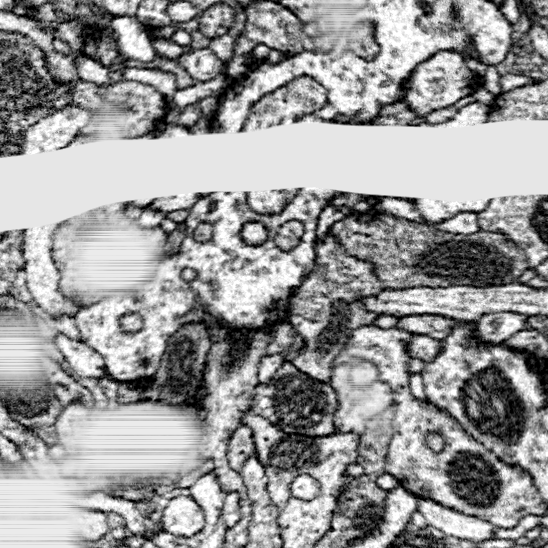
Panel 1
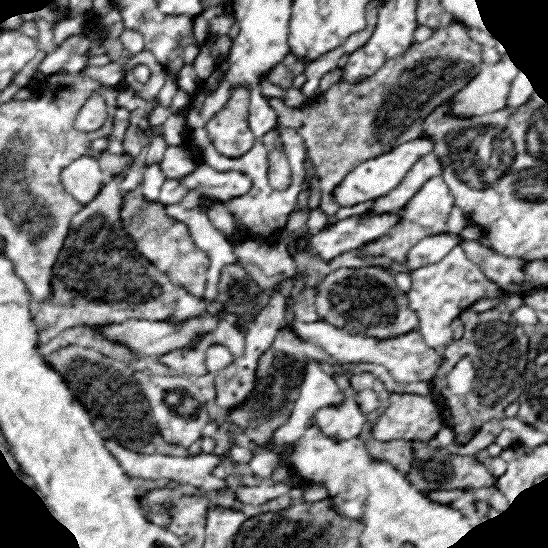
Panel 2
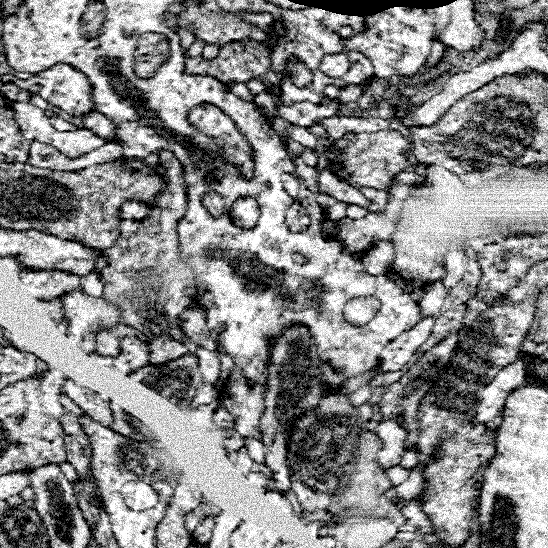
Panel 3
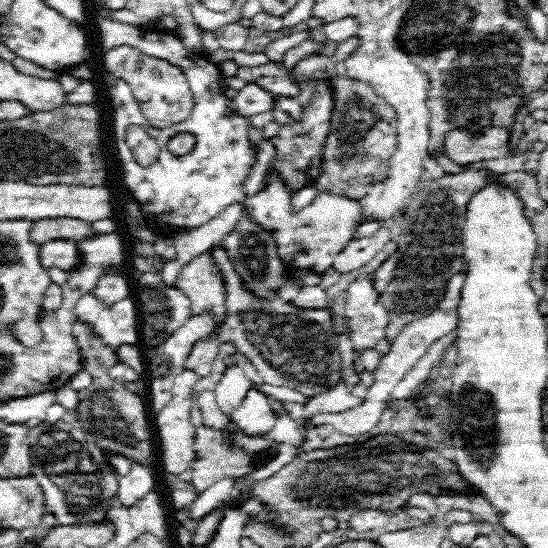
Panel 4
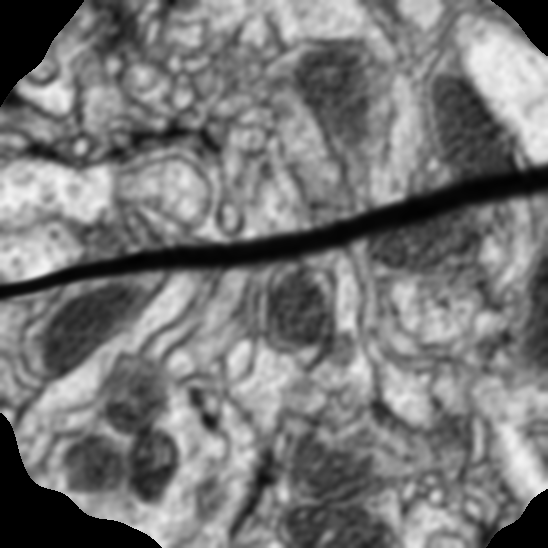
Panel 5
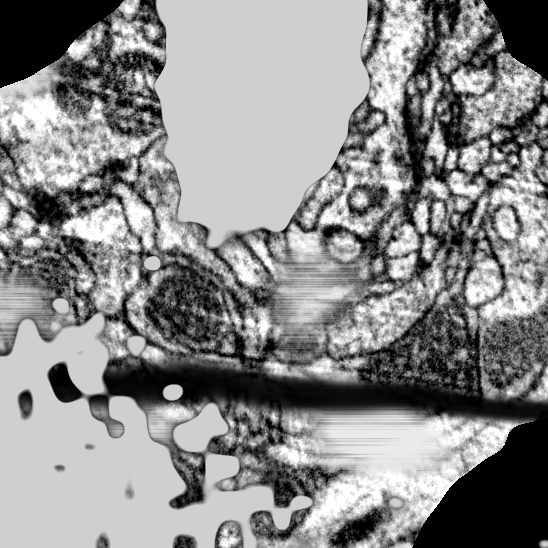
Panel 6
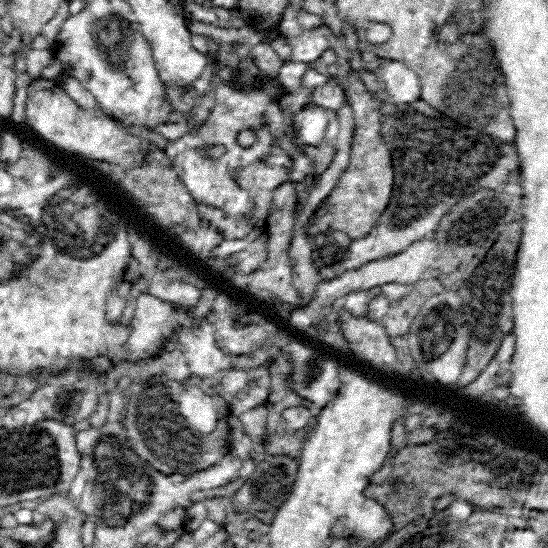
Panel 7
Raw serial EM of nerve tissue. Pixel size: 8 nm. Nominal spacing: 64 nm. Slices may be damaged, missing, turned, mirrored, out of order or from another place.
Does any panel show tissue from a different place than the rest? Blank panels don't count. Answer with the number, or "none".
none

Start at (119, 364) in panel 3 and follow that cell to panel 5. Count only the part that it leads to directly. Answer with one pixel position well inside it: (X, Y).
(275, 381)

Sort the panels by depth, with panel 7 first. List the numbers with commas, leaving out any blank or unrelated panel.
7, 6, 2, 5, 4, 1, 3

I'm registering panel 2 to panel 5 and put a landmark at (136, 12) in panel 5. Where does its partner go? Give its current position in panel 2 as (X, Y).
(82, 52)

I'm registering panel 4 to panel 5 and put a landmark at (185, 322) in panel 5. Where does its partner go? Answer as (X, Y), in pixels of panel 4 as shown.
(100, 229)

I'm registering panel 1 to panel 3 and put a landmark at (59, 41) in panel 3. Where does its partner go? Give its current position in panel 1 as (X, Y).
(451, 32)

